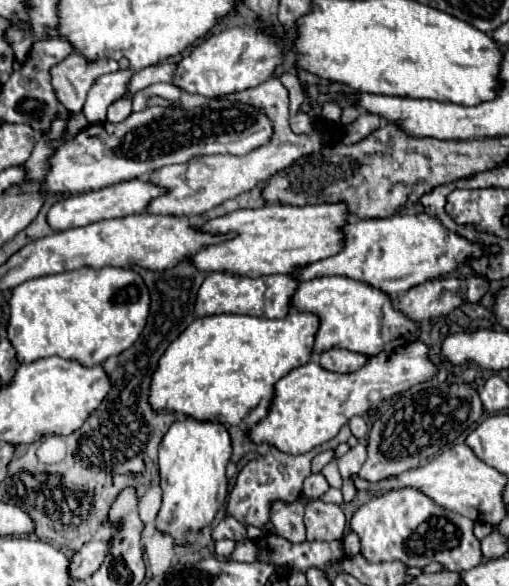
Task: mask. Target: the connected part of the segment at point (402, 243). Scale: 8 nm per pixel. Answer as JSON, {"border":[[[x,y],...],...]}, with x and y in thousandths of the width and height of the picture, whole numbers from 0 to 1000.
{"border":[[[796,365],[764,372],[690,372],[674,386],[674,427],[639,444],[599,451],[576,464],[583,478],[627,471],[678,471],[717,481],[760,505],[780,505],[804,491],[851,474],[866,474],[910,454],[921,437],[945,437],[945,416],[921,416],[914,406],[886,399],[847,369]]]}

